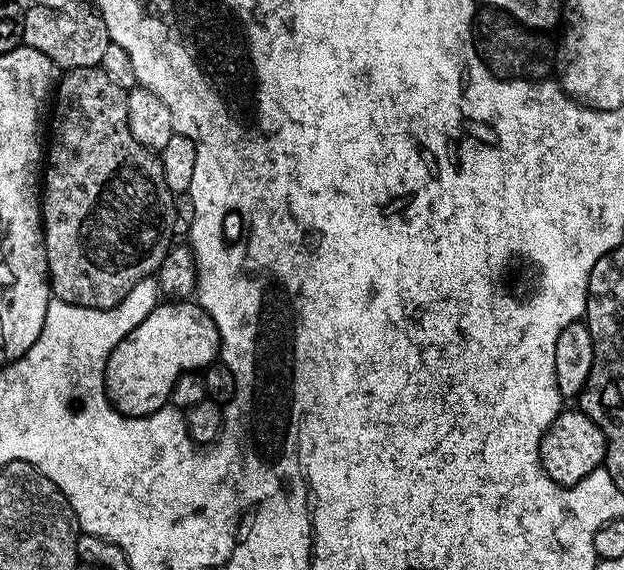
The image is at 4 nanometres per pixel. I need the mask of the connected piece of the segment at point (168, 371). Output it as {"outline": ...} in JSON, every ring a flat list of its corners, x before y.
{"outline":[[165,300,156,305,131,332,127,332,123,340,111,352,105,369,105,390,109,394,109,401,117,408,118,414,126,414,132,418,142,418,145,414,163,408,172,396,172,389,176,381,185,373,204,371,218,361,221,353,221,337,219,328,215,328,215,320,205,311,204,305,197,306,193,300]]}

